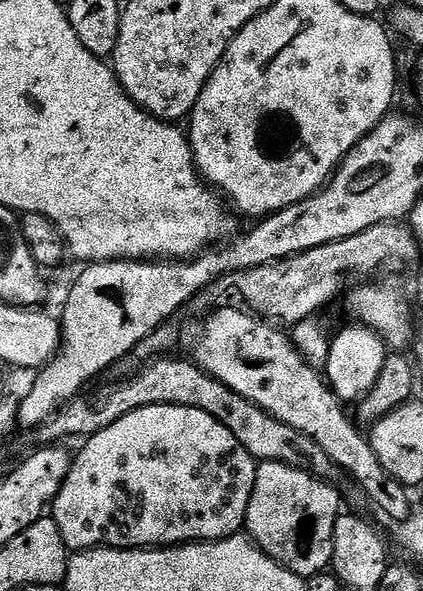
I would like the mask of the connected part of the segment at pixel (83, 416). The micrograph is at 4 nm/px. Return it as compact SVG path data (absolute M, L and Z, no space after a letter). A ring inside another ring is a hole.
M155 359L144 364L140 373L135 373L132 377L127 377L124 381L115 381L112 385L107 385L104 389L99 389L95 393L95 405L91 401L86 401L86 396L79 395L73 401L67 402L59 408L58 413L54 413L45 427L38 430L40 442L59 443L62 437L79 437L86 439L92 437L98 429L109 427L117 423L125 415L137 411L141 407L150 405L176 405L177 407L193 407L213 415L260 462L276 461L291 465L295 469L304 469L306 473L320 479L331 479L336 476L335 464L317 447L317 443L311 437L307 437L301 431L281 423L276 417L271 417L261 407L249 403L237 391L225 387L217 379L213 379L203 369L195 364L194 360L187 361L167 361L171 359Z

